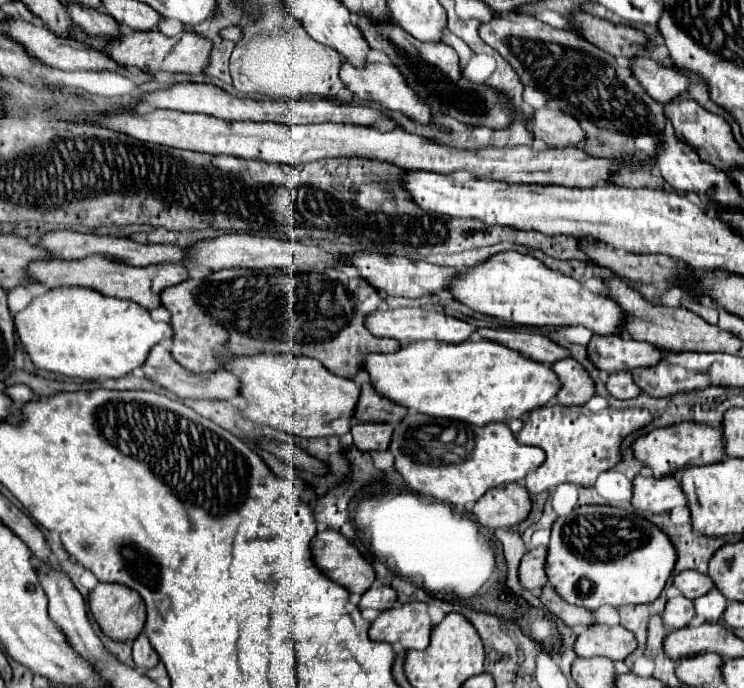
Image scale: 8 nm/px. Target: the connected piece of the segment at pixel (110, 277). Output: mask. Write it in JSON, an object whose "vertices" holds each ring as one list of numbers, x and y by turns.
{"vertices":[[92,255,78,261,66,261,66,259,42,259,32,261,28,265,28,277,36,283,40,283,46,289,52,287,90,287,100,291,102,295,116,297,116,299,128,299,138,303,144,309,154,309,160,305,160,291,180,283,182,279,188,279,188,271,180,263,160,263,160,265,148,265,148,267,132,267,124,265,120,261,110,261,102,255]]}

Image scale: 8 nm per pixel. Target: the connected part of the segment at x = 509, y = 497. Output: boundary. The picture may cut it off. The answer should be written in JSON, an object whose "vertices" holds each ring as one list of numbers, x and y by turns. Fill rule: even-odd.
{"vertices":[[518,483,494,487,472,509,476,521,488,529,508,529,522,523,530,513,530,495]]}

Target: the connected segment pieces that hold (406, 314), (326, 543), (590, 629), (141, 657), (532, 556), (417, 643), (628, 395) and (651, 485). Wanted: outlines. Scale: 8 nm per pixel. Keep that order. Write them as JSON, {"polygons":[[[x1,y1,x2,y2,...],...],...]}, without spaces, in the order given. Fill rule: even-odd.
{"polygons":[[[400,307,400,309,376,309,372,313,366,315,364,319,366,329,376,335,376,337,388,337,388,339,396,339,402,345,408,345,412,341,420,341,420,339,436,339,436,341,444,341,444,343,462,343,466,339,472,337,472,333,476,331,474,325,460,321,456,317,450,315,442,315,442,313,434,313,434,311,426,311,426,309,418,309,418,307]],[[318,531,310,541,310,551,316,567,350,593,362,595,374,583,374,569,342,533]],[[592,623,574,641,574,651,580,657,602,655,608,659,626,659,636,649,634,635,624,627]],[[140,633,134,641,132,641,132,649,134,649,134,663,136,665,142,665,142,667,148,667,152,669,160,659,158,659,158,653,156,649,152,647,150,639,146,633]],[[546,547,530,549,526,551,518,567,518,577,520,577,522,587,526,587,532,593,540,593,542,585,548,583,546,573,544,573,544,557,546,557]],[[412,601,382,611,370,625,374,641,386,641,402,649,426,649,430,641,432,621,426,603]],[[628,371,610,373,606,379,606,389,614,399,632,399,632,397,640,395,638,385,632,381,632,375]],[[634,477,634,495,632,507,650,513,664,513,674,507,686,507,686,497,678,485,676,477]]]}

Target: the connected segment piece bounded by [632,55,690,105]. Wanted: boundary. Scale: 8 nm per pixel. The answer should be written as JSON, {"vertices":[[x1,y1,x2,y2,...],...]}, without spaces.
{"vertices":[[638,55,632,59,632,71,636,73,640,85,644,85,646,93,664,105,672,103,676,97,688,97,690,79,672,67,658,65]]}

